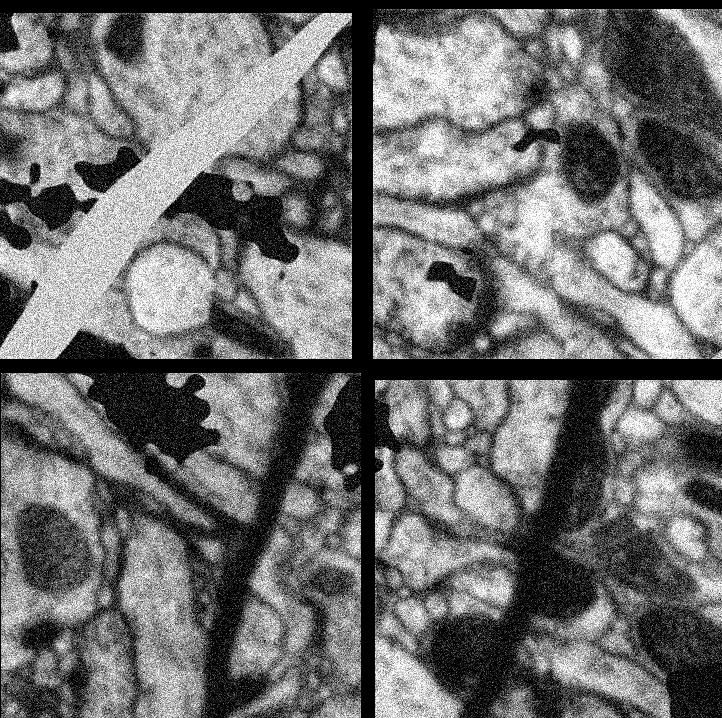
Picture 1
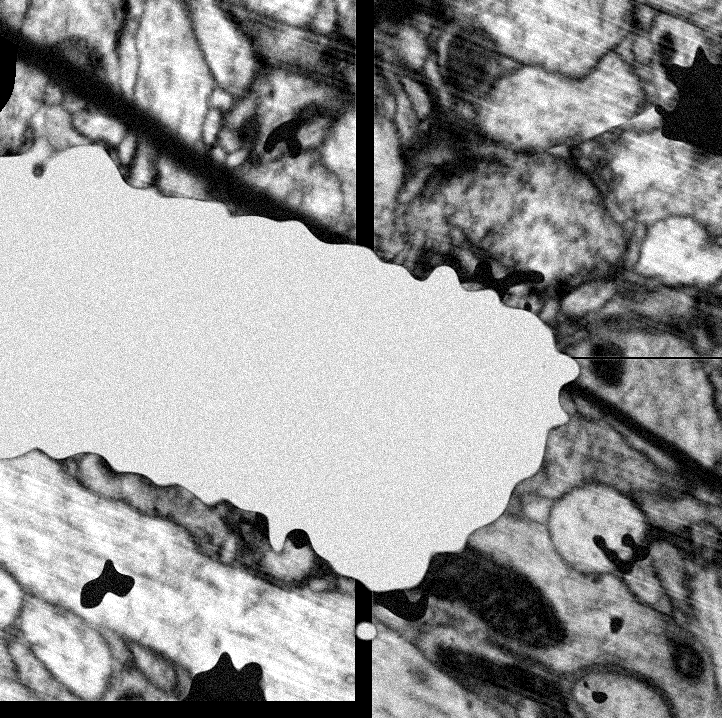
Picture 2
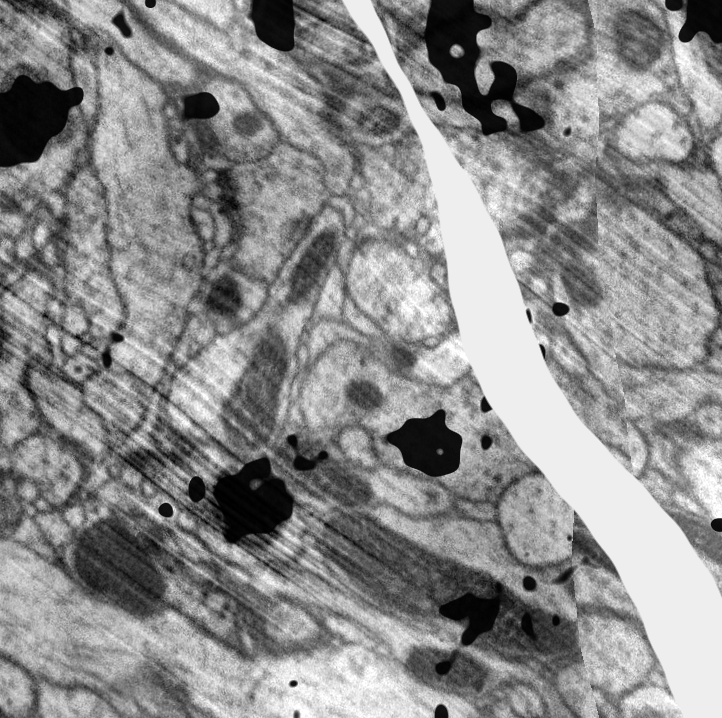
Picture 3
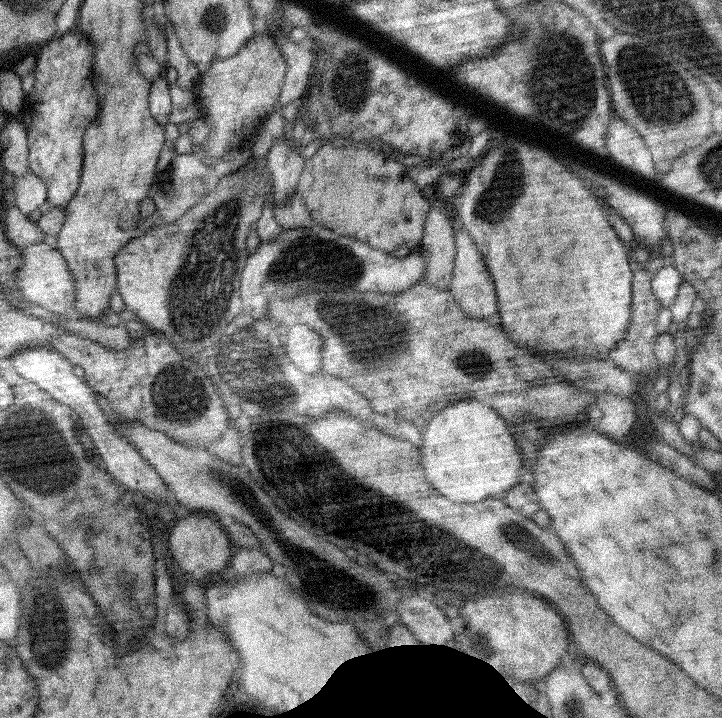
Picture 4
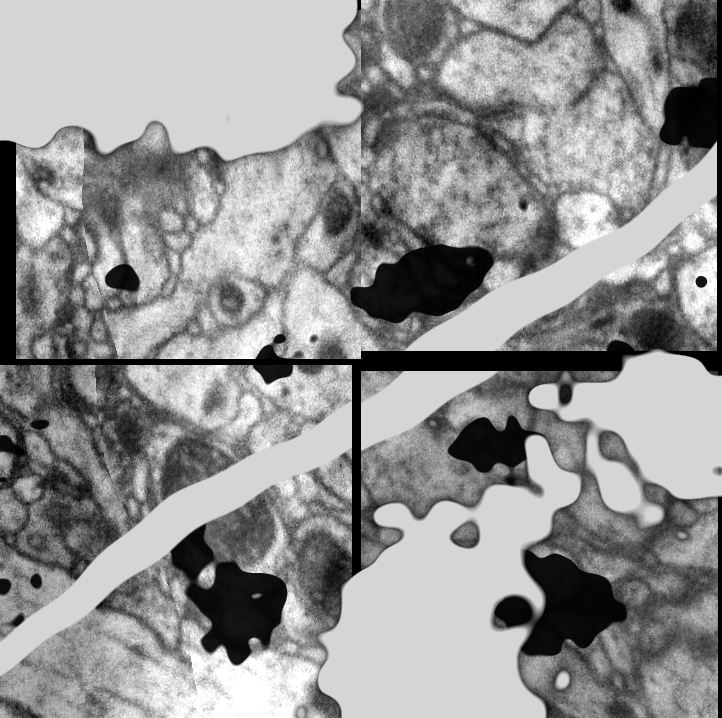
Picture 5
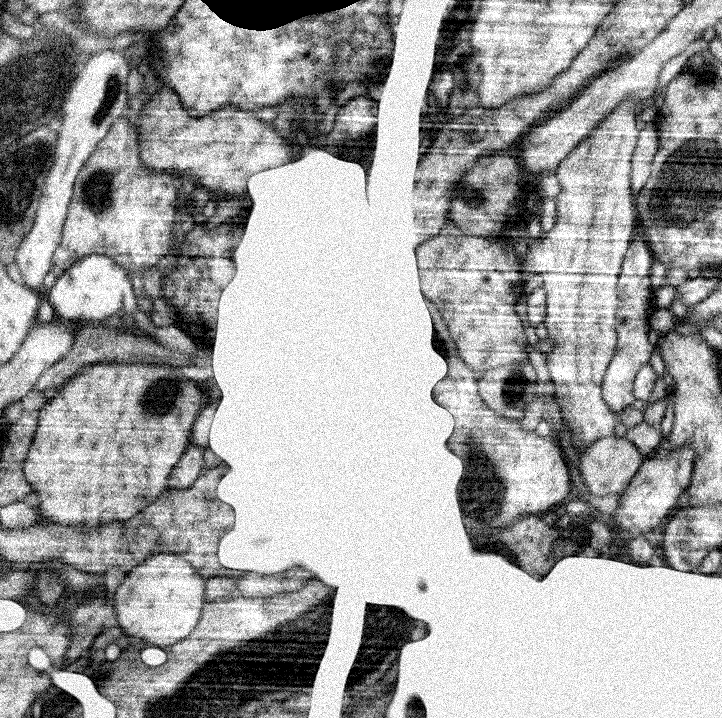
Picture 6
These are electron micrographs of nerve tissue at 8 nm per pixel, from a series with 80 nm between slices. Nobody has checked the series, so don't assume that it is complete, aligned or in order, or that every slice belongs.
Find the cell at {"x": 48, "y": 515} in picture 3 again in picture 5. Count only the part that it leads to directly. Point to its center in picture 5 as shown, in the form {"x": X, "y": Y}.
{"x": 5, "y": 510}

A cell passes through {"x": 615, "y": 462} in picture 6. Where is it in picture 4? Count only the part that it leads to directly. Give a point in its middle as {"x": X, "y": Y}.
{"x": 47, "y": 280}

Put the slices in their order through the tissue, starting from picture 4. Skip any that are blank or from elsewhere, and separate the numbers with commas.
4, 1, 3, 6, 2, 5

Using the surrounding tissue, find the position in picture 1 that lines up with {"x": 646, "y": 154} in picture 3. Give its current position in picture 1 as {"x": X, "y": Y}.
{"x": 598, "y": 282}

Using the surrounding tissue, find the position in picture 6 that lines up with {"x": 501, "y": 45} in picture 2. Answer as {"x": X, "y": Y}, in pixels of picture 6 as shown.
{"x": 261, "y": 97}

